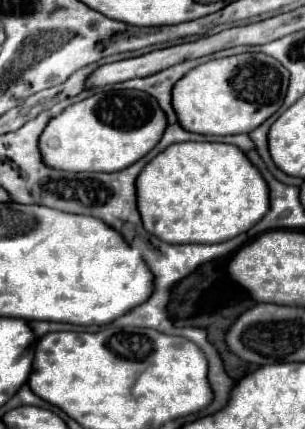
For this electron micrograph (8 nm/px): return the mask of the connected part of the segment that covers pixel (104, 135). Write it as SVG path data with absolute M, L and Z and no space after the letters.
M98 90L64 108L40 134L44 164L66 172L118 172L146 156L162 138L166 116L158 102L140 90Z

